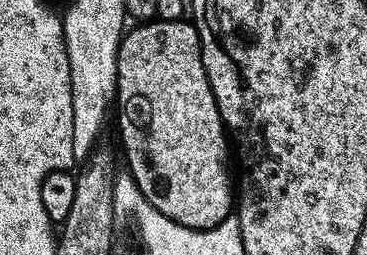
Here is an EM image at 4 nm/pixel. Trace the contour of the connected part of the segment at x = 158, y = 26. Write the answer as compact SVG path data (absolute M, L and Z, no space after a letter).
M155 19L145 23L138 23L133 26L135 29L118 42L118 88L116 90L116 113L118 109L118 133L122 136L122 149L126 152L126 165L131 179L136 187L144 195L160 215L172 219L189 229L215 229L224 218L231 216L232 206L236 197L232 192L232 181L230 185L230 169L226 166L226 141L228 145L228 134L226 126L222 123L222 116L216 107L216 99L212 95L212 87L208 83L208 75L204 71L204 59L202 58L202 44L198 28L189 20L162 21Z

